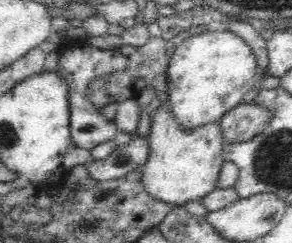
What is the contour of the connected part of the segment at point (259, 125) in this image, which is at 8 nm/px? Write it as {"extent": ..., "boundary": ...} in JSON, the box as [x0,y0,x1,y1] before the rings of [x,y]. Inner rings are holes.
{"extent":[220,102,274,143],"boundary":[[[241,102],[221,118],[220,126],[224,141],[240,143],[257,137],[266,131],[272,119],[274,119],[272,110],[254,102]]]}

